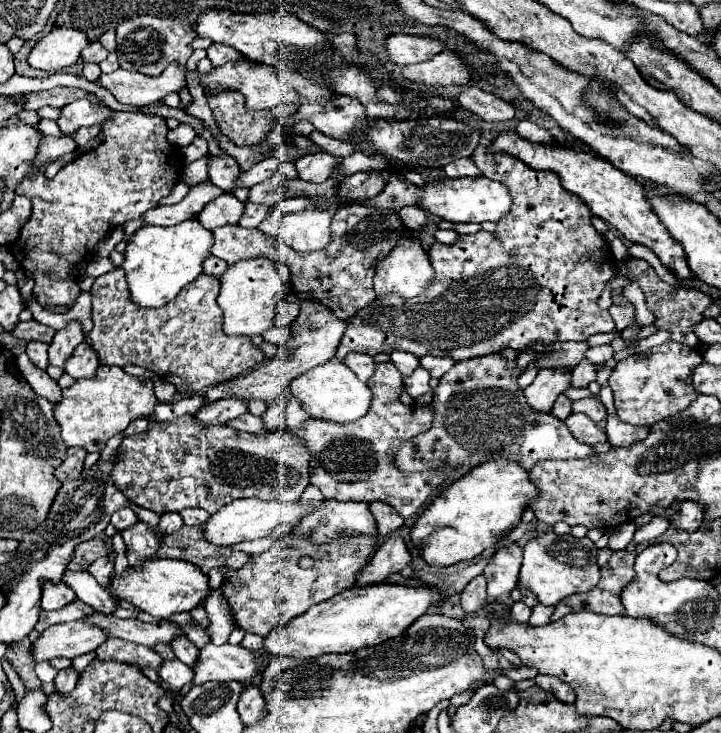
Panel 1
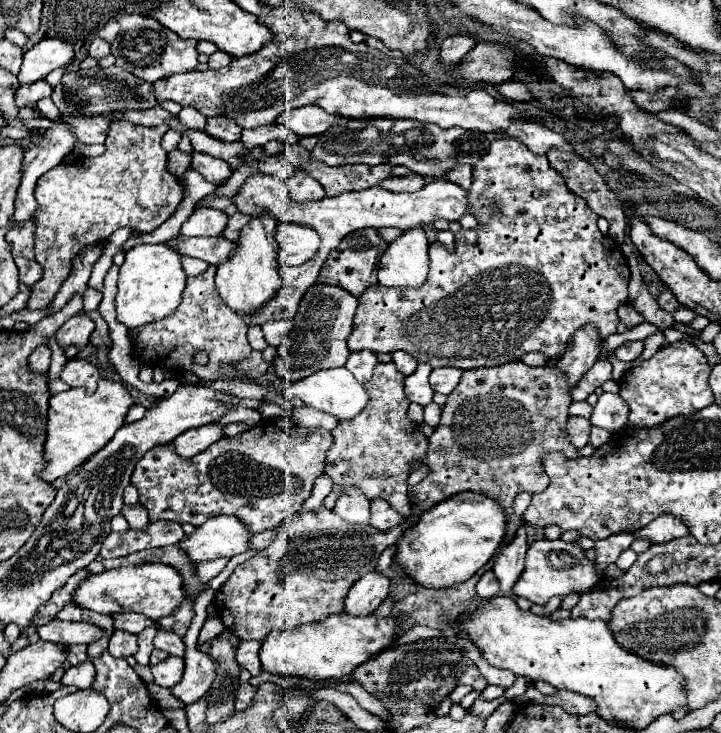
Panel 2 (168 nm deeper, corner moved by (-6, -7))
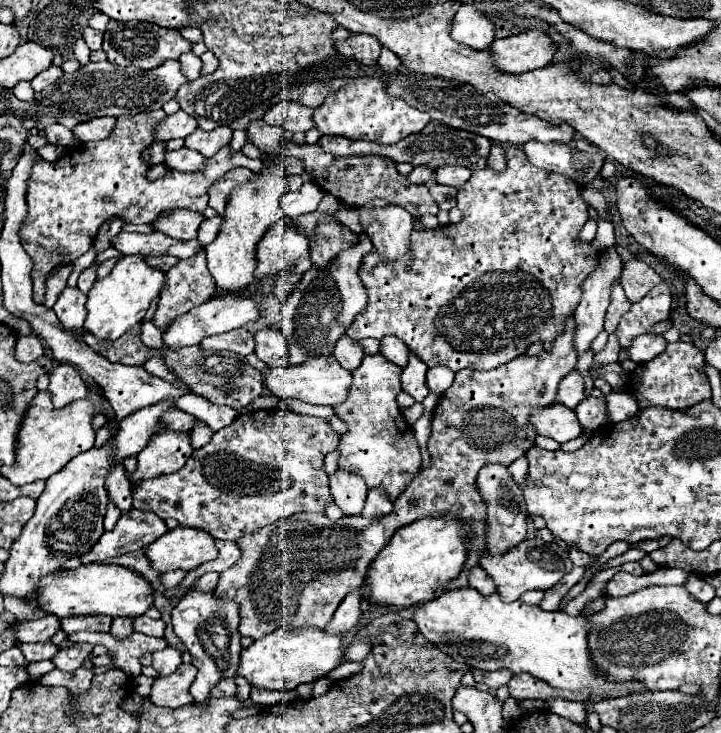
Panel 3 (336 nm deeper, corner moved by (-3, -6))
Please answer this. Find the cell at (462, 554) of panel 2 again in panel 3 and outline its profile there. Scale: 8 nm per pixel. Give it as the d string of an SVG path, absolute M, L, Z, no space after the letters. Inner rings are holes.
M443 515L439 519L425 517L397 529L377 559L369 563L367 577L361 585L361 595L367 597L365 587L369 587L369 603L395 607L419 605L433 599L435 591L455 579L463 569L467 529L469 527L453 515Z

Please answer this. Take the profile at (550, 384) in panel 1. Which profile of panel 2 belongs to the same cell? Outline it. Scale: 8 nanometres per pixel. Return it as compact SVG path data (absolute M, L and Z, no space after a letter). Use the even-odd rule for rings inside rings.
M584 326L582 330L578 330L570 340L568 340L568 348L564 352L564 356L556 362L556 368L566 376L568 380L568 388L576 386L578 380L594 366L594 362L598 360L598 342L600 336L596 332L596 328L592 326Z

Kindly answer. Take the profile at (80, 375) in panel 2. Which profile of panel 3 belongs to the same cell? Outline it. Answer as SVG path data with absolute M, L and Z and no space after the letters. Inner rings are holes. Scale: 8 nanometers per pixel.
M57 365L49 373L49 393L55 409L61 409L87 395L87 385L79 377L79 371L71 365Z

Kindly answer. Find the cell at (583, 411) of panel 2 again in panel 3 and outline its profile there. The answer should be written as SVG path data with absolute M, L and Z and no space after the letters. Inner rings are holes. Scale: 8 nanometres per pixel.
M605 395L601 397L587 397L585 401L581 401L575 409L579 423L585 429L597 429L605 425Z

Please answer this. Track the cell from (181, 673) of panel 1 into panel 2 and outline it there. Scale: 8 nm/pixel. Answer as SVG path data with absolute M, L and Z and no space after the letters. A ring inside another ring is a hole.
M168 656L168 658L162 660L160 664L152 666L152 674L154 674L154 682L156 682L158 686L174 688L176 682L182 680L184 660L182 660L182 658L176 658L176 656Z

